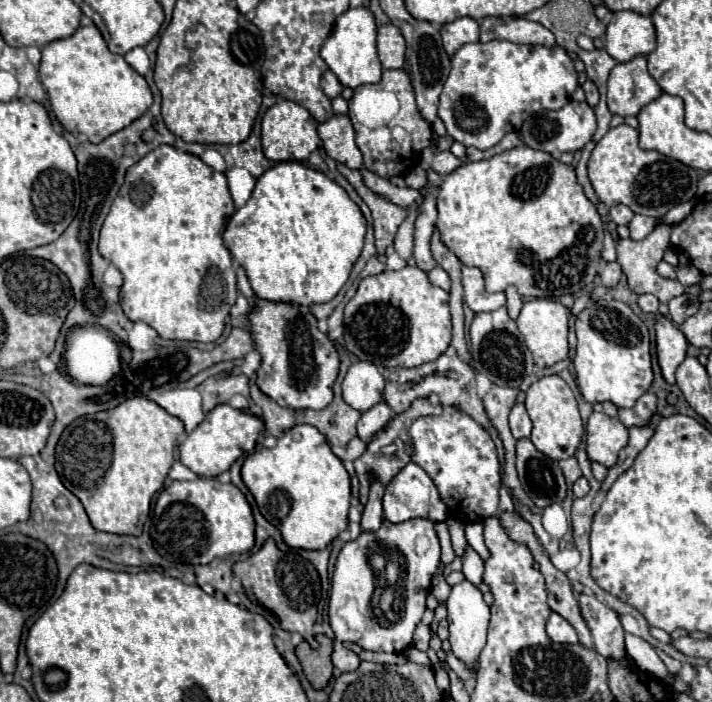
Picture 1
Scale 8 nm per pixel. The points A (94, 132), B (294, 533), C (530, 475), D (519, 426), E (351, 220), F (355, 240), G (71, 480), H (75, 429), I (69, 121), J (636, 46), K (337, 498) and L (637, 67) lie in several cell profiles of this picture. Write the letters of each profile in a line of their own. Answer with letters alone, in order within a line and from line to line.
A I
B K
C
D
E F
G H
J
L

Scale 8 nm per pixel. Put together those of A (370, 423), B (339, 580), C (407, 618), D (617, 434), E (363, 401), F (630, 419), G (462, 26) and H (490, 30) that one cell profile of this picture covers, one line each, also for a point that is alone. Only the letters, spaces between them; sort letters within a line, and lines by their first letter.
A
B C
D
E
F
G
H

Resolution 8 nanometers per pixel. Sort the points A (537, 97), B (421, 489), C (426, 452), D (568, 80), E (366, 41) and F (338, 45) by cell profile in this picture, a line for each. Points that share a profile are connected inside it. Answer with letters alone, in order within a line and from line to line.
A D
B
C
E F

